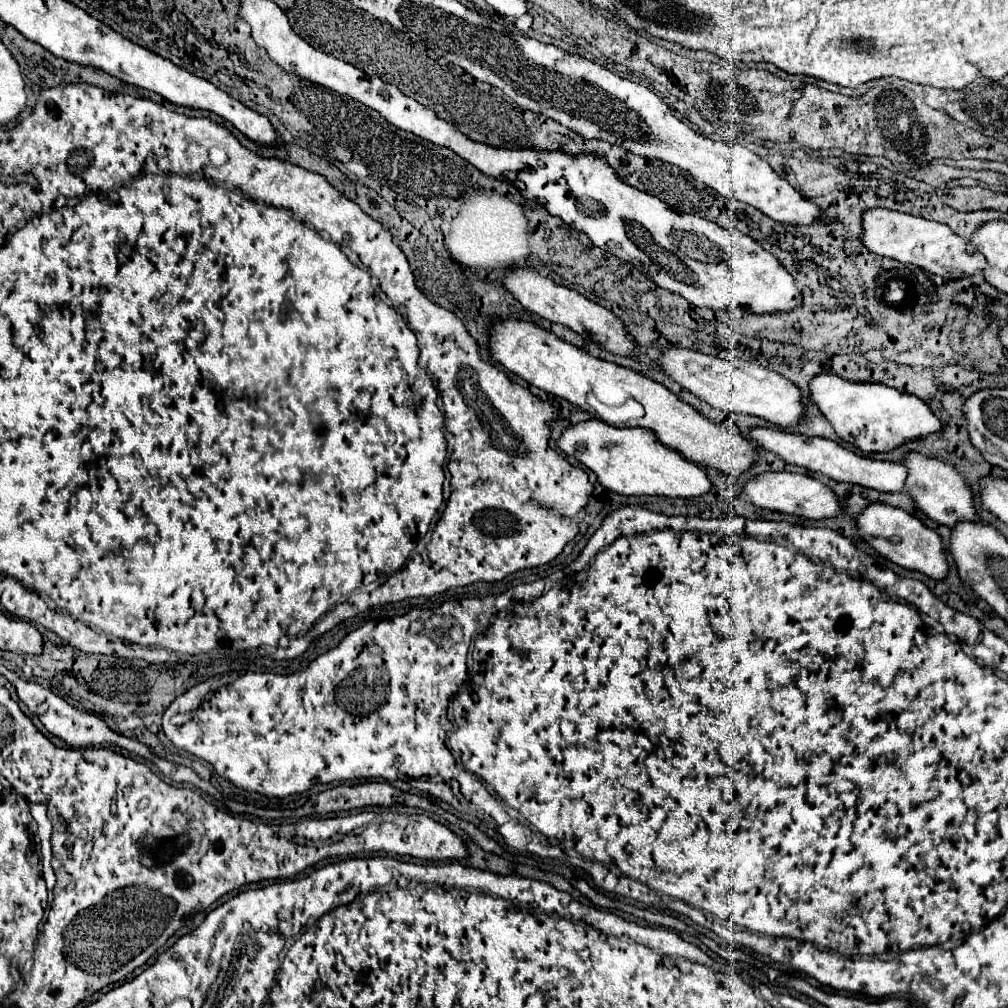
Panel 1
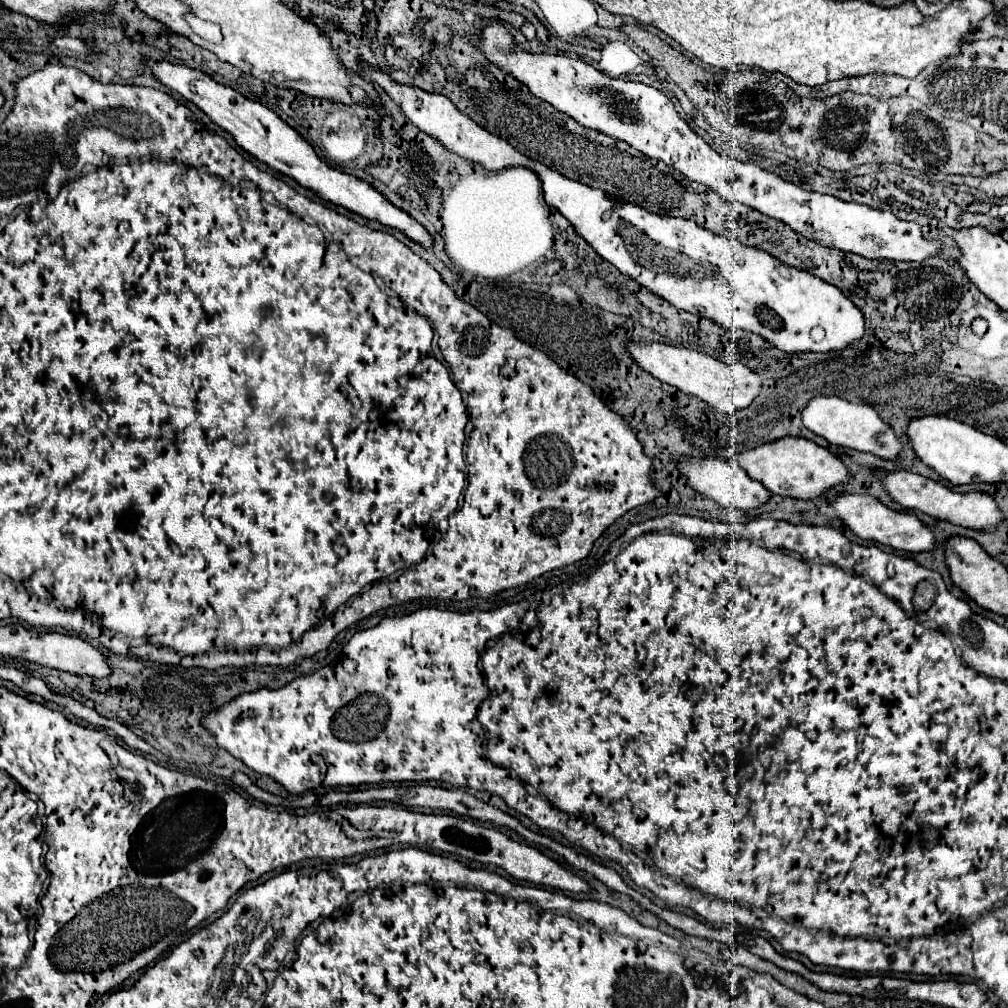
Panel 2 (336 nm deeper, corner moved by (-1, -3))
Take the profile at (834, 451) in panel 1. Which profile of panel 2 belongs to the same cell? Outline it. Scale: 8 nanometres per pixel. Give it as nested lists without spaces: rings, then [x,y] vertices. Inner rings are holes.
[[[882,470],[880,480],[884,482],[886,490],[900,506],[904,506],[908,510],[924,512],[936,520],[946,520],[950,524],[970,528],[970,530],[980,530],[980,532],[994,532],[998,528],[998,524],[1004,520],[1004,514],[998,510],[994,498],[984,494],[984,492],[958,494],[958,492],[952,492],[950,488],[946,488],[930,478],[924,478],[920,474],[914,474],[914,472],[890,472],[890,474],[886,474]]]

